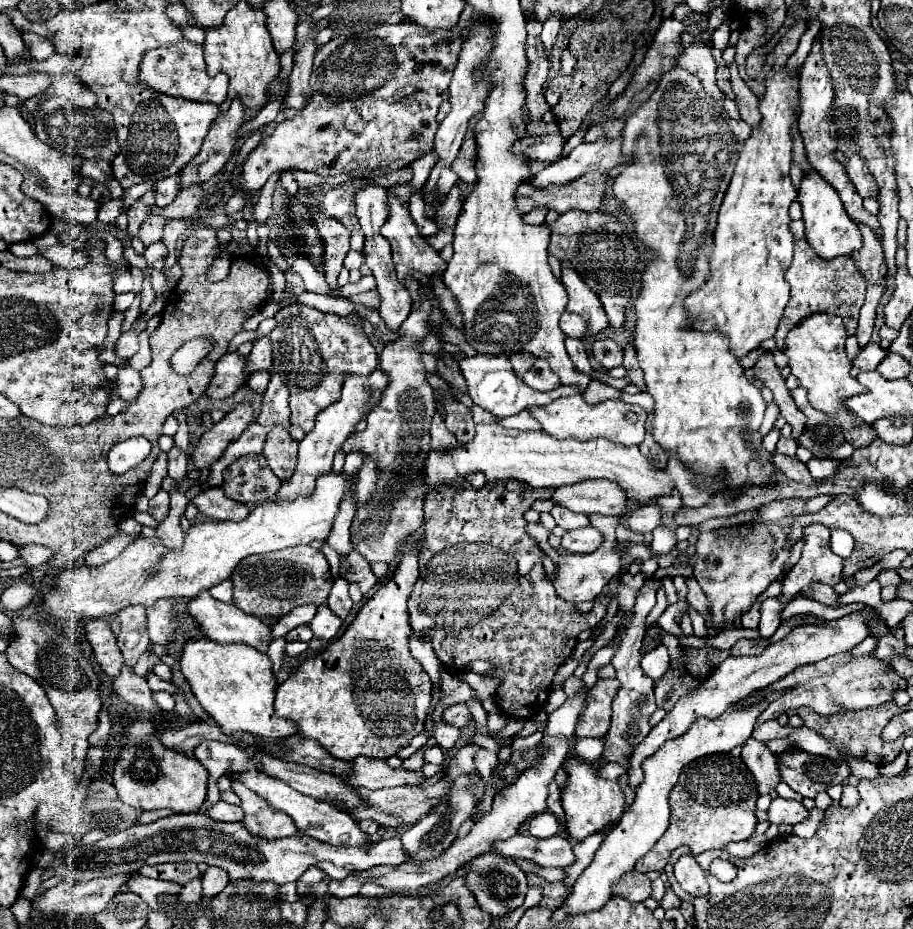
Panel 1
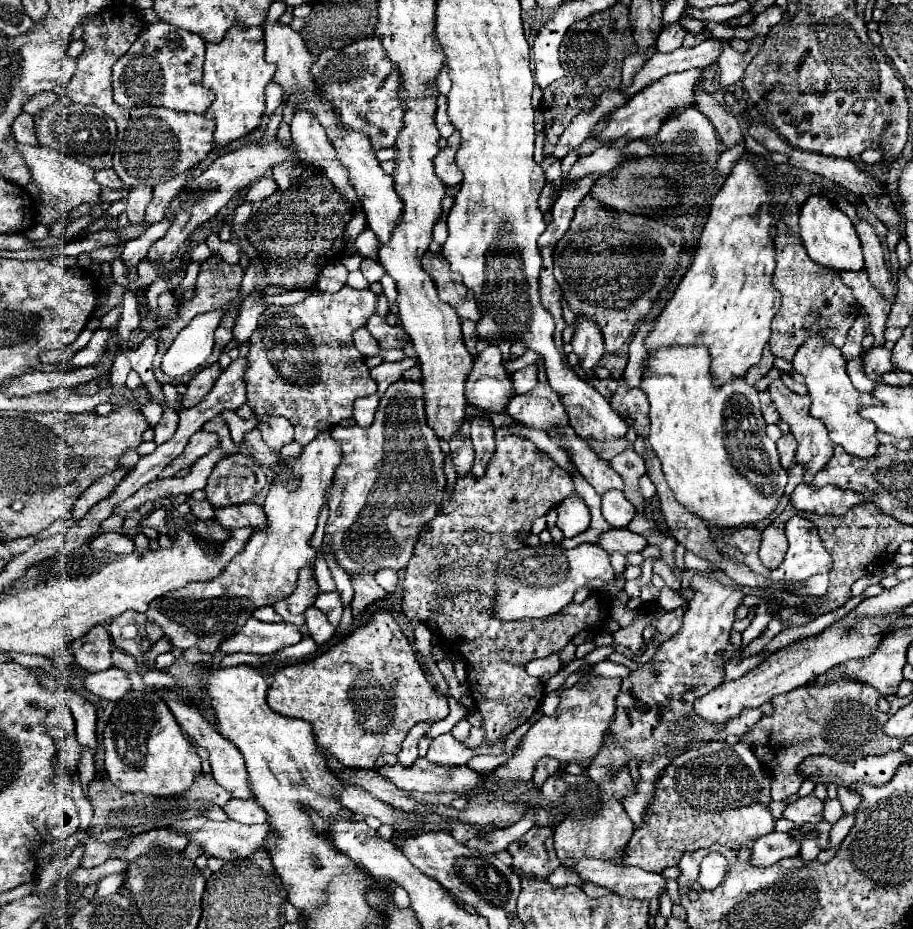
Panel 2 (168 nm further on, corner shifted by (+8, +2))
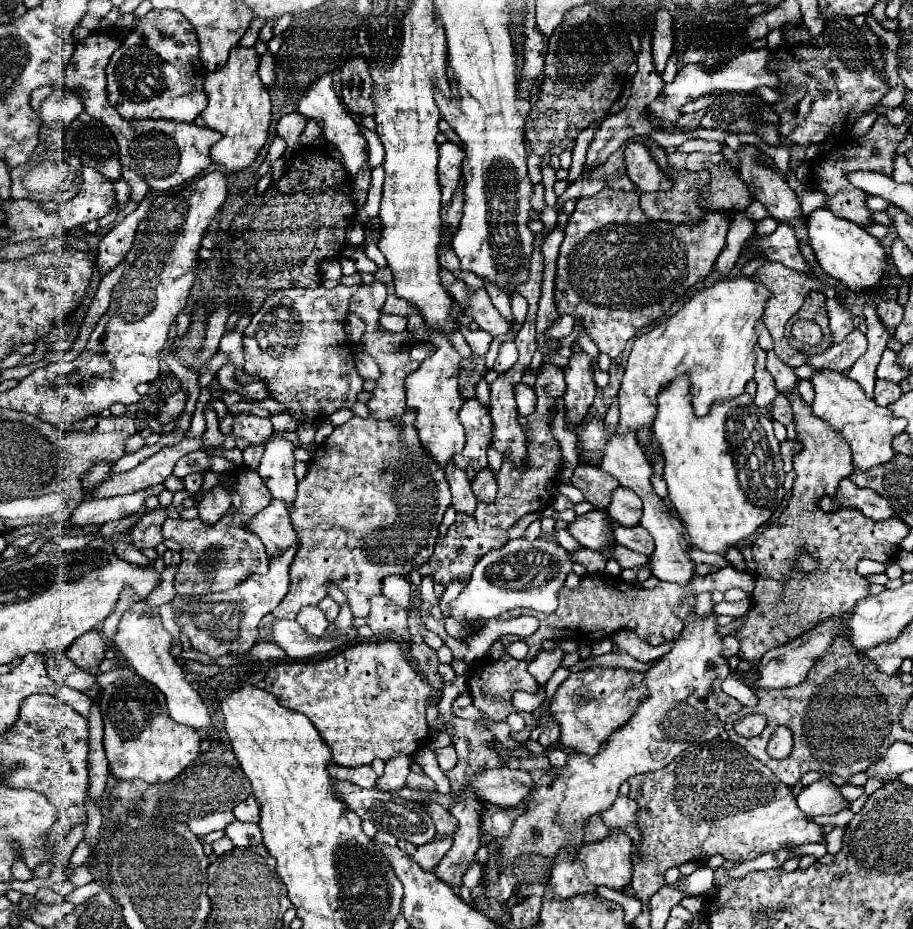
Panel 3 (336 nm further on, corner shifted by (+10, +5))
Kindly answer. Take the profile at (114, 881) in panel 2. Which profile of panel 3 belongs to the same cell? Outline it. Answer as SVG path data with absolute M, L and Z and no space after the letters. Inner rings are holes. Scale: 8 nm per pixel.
M92 881L92 883L86 883L86 885L82 885L82 887L76 887L76 889L66 897L66 901L74 903L74 905L80 905L80 903L88 901L90 897L98 895L98 891L102 891L102 889L104 889L104 887L102 887L100 883Z

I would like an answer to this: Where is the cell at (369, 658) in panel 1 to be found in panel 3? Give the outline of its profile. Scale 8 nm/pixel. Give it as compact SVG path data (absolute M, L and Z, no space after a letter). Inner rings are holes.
M394 639L378 643L358 643L328 659L320 661L292 661L272 667L266 675L266 691L272 693L286 709L306 715L320 731L326 745L332 749L332 759L338 765L360 767L370 765L374 759L388 761L400 753L414 753L428 739L426 709L438 705L442 691L434 689L418 677L410 661L404 657L404 649Z

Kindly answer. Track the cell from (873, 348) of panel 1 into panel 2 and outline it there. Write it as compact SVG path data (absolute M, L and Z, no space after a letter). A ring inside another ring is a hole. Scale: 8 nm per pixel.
M872 348L868 354L864 354L864 372L868 378L876 380L886 372L894 372L896 366L890 362L890 350L888 348Z

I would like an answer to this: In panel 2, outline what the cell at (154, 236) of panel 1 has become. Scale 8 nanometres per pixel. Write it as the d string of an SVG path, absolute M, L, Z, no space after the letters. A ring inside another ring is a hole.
M130 186L126 194L126 214L130 222L142 222L144 210L148 202L152 200L152 188L150 186Z

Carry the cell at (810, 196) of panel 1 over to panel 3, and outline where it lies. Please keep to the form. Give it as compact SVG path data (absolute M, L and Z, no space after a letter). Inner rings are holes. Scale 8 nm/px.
M814 209L808 219L808 237L810 247L820 263L820 267L840 283L844 283L852 291L864 291L864 289L882 289L884 273L886 273L886 253L876 237L868 235L864 227L836 217L830 209Z

